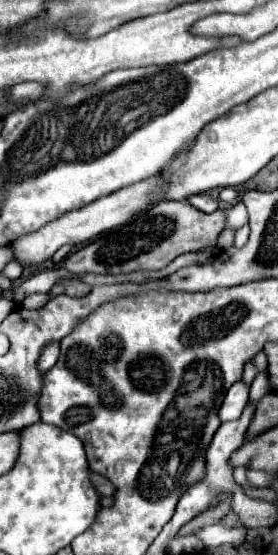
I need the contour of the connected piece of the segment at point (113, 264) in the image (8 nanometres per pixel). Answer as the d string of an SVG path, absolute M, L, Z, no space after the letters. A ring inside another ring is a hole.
M160 201L126 225L100 235L96 241L78 249L76 253L70 253L64 259L64 269L74 275L118 275L140 269L158 271L182 253L198 251L206 245L216 245L216 239L224 229L224 221L224 209L218 209L214 213L202 213L188 205L188 201Z

